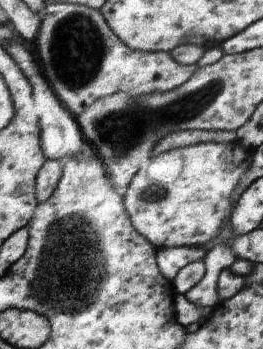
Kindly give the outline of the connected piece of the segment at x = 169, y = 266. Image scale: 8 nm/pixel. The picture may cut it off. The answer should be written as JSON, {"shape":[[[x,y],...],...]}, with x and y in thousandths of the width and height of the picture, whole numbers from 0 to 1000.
{"shape":[[[692,702],[688,708],[639,708],[597,719],[597,759],[620,791],[662,802],[677,777],[734,754],[772,748],[791,734],[791,716],[757,702]]]}

